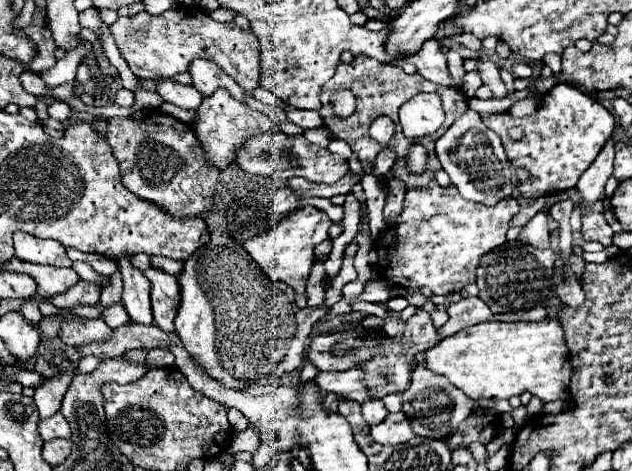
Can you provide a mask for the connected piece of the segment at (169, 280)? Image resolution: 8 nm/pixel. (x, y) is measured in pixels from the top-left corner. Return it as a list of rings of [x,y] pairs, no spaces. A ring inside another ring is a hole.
[[[157,267],[145,269],[143,275],[151,281],[150,299],[155,325],[165,331],[173,331],[173,319],[181,299],[177,279]]]

